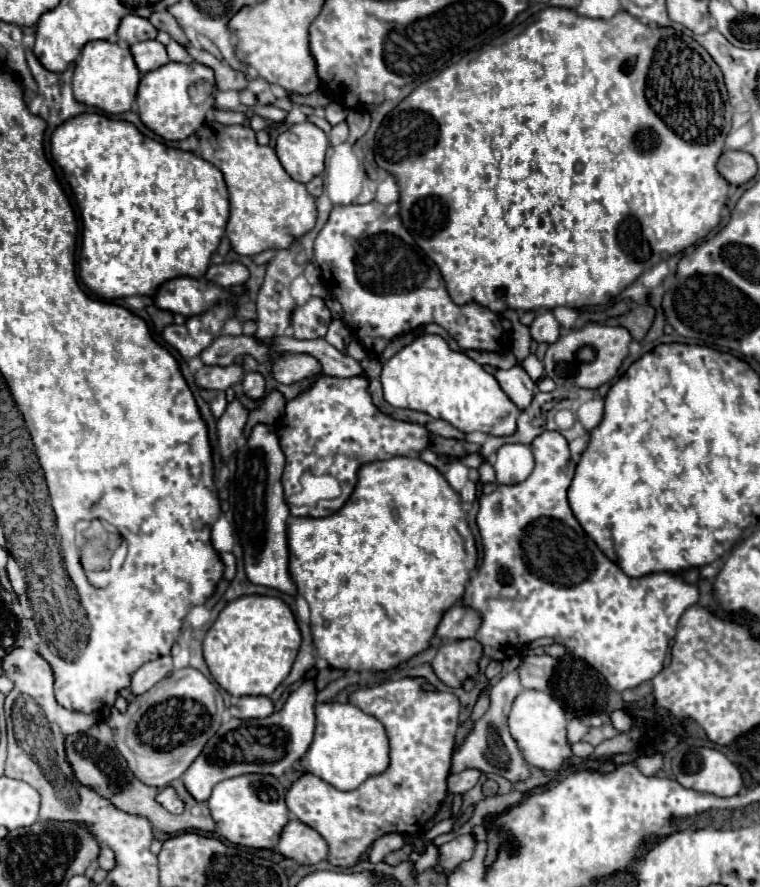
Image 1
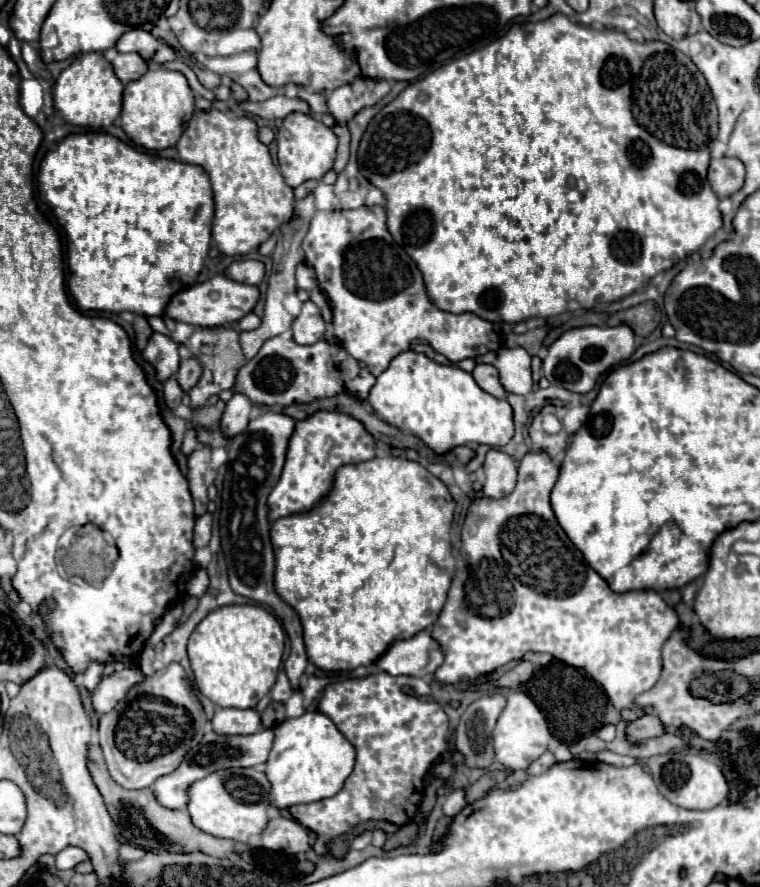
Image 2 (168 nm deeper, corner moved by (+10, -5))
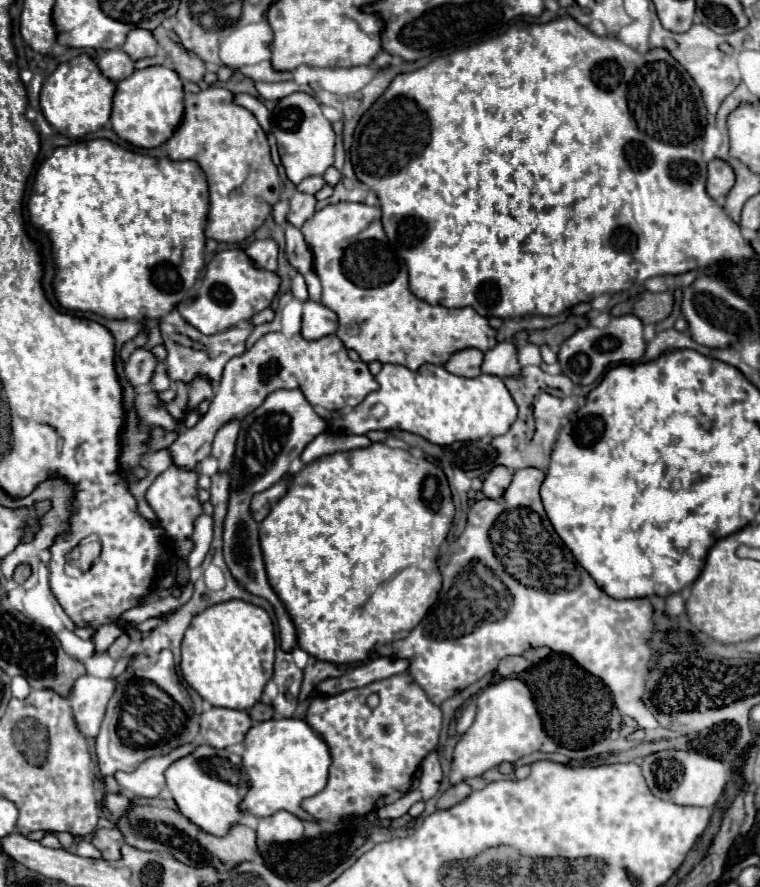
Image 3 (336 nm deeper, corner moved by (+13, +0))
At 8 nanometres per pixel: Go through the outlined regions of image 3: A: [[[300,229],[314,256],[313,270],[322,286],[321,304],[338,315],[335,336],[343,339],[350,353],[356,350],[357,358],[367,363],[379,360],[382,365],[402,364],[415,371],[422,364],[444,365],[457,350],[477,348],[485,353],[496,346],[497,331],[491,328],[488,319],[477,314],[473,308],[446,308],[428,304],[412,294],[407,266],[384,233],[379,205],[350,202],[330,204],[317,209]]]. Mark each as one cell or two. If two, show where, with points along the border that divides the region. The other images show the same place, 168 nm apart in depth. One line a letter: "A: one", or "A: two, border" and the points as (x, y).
A: one

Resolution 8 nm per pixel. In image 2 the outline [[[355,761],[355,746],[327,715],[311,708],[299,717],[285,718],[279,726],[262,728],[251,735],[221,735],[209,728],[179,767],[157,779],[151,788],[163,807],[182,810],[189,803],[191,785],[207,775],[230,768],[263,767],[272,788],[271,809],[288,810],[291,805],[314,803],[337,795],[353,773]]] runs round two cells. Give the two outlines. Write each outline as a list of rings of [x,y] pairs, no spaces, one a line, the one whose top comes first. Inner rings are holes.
[[[316,708],[306,709],[303,715],[285,718],[276,726],[273,748],[263,766],[271,783],[271,809],[279,811],[298,803],[314,803],[337,795],[353,773],[356,749],[335,723]]]
[[[276,727],[262,728],[258,733],[251,735],[221,735],[215,730],[207,729],[201,742],[188,751],[183,762],[169,775],[159,778],[151,786],[155,797],[163,807],[182,810],[186,808],[190,798],[190,787],[193,783],[204,779],[207,775],[215,774],[215,771],[230,768],[263,767],[273,748]]]

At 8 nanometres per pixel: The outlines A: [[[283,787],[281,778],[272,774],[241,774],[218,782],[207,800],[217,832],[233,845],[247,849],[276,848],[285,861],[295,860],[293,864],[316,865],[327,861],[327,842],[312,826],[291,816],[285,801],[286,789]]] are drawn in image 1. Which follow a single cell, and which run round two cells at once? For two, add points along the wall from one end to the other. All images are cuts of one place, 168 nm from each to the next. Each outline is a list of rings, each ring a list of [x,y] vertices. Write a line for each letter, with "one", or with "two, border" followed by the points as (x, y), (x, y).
A: two, border (292, 817), (280, 831), (276, 847)

